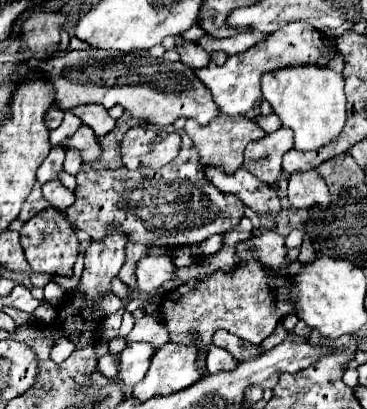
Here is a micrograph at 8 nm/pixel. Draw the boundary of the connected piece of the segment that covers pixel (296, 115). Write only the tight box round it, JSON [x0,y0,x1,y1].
[262,65,346,151]

